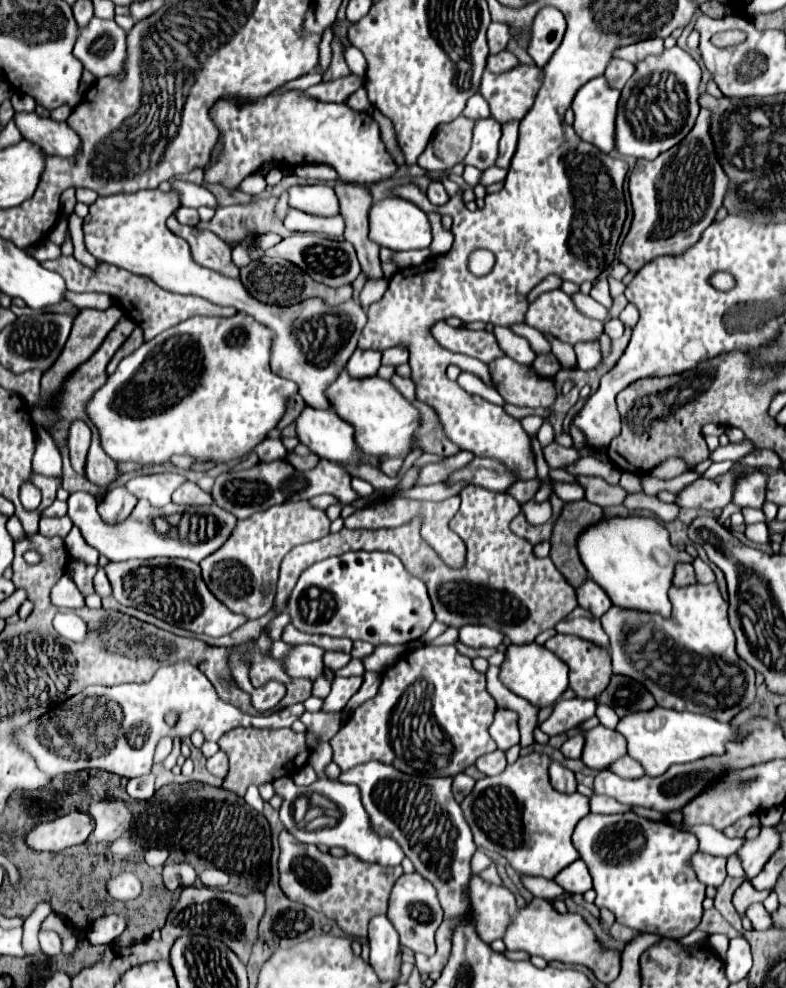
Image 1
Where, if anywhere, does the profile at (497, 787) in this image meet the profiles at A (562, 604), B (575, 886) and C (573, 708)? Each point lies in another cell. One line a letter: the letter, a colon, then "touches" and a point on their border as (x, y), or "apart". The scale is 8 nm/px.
A: apart
B: touches (566, 867)
C: apart

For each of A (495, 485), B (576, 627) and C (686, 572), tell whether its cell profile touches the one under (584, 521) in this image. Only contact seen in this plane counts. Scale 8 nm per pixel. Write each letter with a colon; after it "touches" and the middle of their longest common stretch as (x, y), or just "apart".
A: apart
B: apart
C: apart

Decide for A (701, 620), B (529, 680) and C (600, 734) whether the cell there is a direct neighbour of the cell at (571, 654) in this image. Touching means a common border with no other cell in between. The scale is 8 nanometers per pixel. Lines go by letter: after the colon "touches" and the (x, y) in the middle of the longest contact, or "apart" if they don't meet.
A: touches (610, 662)
B: touches (561, 661)
C: apart

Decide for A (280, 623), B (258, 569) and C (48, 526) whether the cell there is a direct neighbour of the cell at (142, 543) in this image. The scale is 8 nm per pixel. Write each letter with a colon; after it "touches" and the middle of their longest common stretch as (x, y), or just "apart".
A: apart
B: touches (220, 545)
C: touches (69, 519)

